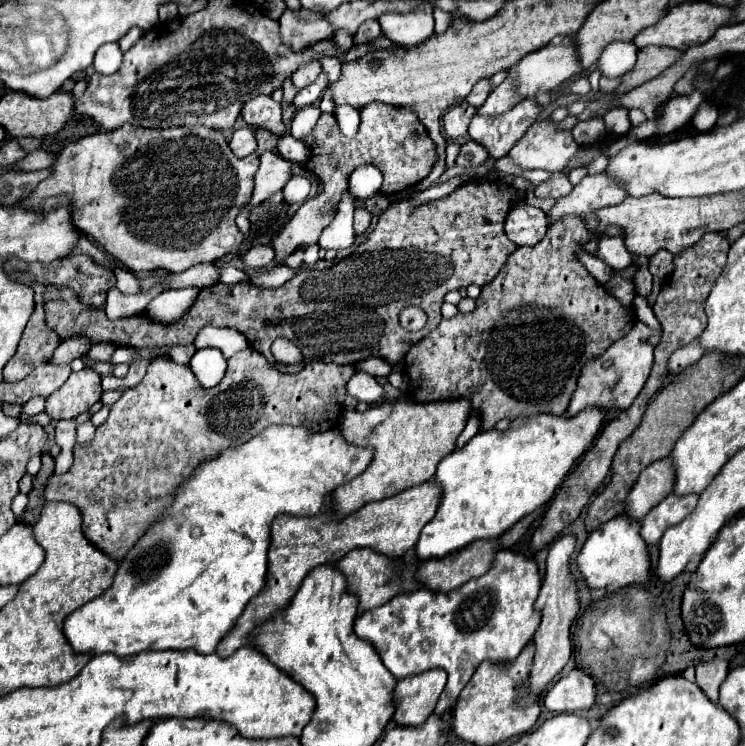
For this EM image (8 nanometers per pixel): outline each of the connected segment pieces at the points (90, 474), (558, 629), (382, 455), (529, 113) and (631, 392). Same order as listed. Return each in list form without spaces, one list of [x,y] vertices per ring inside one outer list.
[[[246,348],[228,360],[228,372],[218,386],[206,390],[200,386],[188,366],[174,364],[168,358],[154,358],[144,380],[128,388],[112,406],[108,420],[96,428],[92,444],[74,444],[74,464],[62,476],[52,476],[46,486],[46,500],[68,502],[80,508],[84,536],[114,560],[122,560],[136,540],[156,522],[156,516],[172,504],[176,488],[204,462],[216,458],[222,450],[240,446],[252,436],[258,436],[272,424],[304,426],[312,432],[324,432],[338,426],[338,416],[344,410],[346,384],[356,368],[352,364],[306,364],[296,374],[276,370],[254,348]]]
[[[566,534],[560,536],[548,552],[548,560],[546,560],[546,576],[540,588],[540,596],[536,600],[536,610],[542,612],[542,624],[534,636],[536,642],[536,660],[532,666],[532,674],[530,674],[530,690],[540,694],[546,684],[564,668],[564,664],[570,658],[568,652],[568,644],[570,644],[570,626],[574,622],[574,618],[580,612],[580,598],[578,598],[578,586],[576,580],[570,574],[570,558],[574,554],[576,548],[576,536],[574,534]]]
[[[406,396],[400,400],[374,404],[366,412],[344,410],[340,416],[342,436],[356,446],[376,448],[376,454],[370,466],[360,476],[336,488],[332,496],[334,516],[348,516],[368,502],[390,498],[412,486],[432,480],[438,462],[456,448],[456,440],[462,434],[470,412],[472,404],[464,400],[438,400],[432,404],[416,404],[412,398]]]
[[[522,100],[518,106],[498,116],[476,114],[470,122],[468,134],[474,142],[482,144],[494,160],[498,160],[514,148],[540,114],[542,106],[536,100]]]
[[[636,322],[624,338],[616,340],[604,352],[604,356],[590,360],[578,378],[578,388],[572,396],[566,416],[574,416],[580,410],[584,410],[586,406],[600,406],[606,410],[626,410],[634,402],[634,398],[640,394],[640,390],[652,370],[654,346],[648,342],[650,336],[652,336],[652,330],[646,324]]]

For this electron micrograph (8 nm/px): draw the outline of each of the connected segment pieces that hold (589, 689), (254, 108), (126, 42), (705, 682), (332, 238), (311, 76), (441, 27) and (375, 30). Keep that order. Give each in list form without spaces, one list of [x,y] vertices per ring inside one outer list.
[[[580,668],[562,676],[546,694],[544,704],[552,712],[576,712],[588,710],[596,702],[596,684]]]
[[[256,96],[256,98],[248,100],[248,104],[244,104],[240,116],[248,126],[268,128],[276,136],[282,136],[286,132],[286,128],[282,124],[282,108],[270,96]]]
[[[132,28],[124,38],[120,38],[120,40],[118,40],[118,44],[120,44],[122,52],[126,52],[128,48],[132,48],[132,44],[134,44],[140,36],[142,36],[142,30],[140,30],[140,28]]]
[[[714,658],[706,662],[696,662],[696,684],[704,690],[704,694],[718,702],[718,688],[728,676],[728,662]]]
[[[348,191],[344,192],[334,222],[328,228],[324,228],[324,232],[320,234],[320,240],[318,240],[320,248],[344,250],[344,248],[350,248],[354,244],[354,228],[352,228],[354,203],[354,197]]]
[[[310,62],[310,64],[298,68],[298,70],[292,74],[292,82],[294,82],[296,88],[304,88],[304,86],[312,84],[312,82],[318,78],[320,72],[322,72],[322,64],[320,64],[320,62]]]
[[[436,8],[436,10],[434,10],[434,22],[436,22],[436,26],[434,26],[436,34],[446,32],[446,28],[448,28],[448,12]]]
[[[366,20],[360,28],[358,28],[358,32],[356,32],[356,36],[354,36],[354,42],[368,42],[368,40],[374,40],[376,36],[380,36],[382,34],[382,30],[380,30],[380,24],[378,24],[378,20]]]

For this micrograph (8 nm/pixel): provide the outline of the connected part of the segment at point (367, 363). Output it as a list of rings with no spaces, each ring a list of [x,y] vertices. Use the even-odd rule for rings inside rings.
[[[370,356],[366,360],[360,360],[360,362],[356,362],[356,368],[360,368],[362,372],[368,372],[370,376],[376,376],[376,378],[388,376],[392,370],[392,366],[380,356]]]

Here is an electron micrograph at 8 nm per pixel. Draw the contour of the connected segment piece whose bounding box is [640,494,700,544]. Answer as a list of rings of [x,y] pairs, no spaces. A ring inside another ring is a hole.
[[[670,494],[658,506],[654,506],[642,520],[640,534],[646,540],[646,544],[658,544],[666,528],[682,522],[696,508],[698,498],[700,498],[698,494],[688,496]]]

